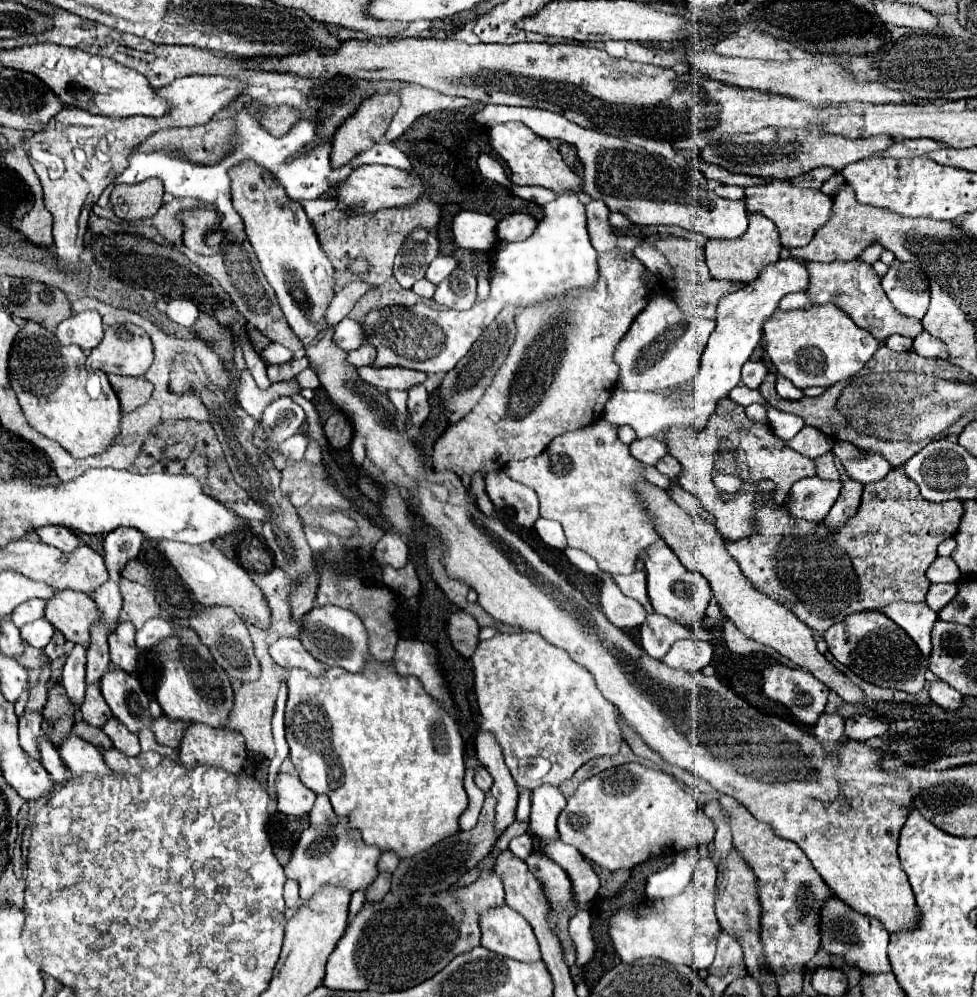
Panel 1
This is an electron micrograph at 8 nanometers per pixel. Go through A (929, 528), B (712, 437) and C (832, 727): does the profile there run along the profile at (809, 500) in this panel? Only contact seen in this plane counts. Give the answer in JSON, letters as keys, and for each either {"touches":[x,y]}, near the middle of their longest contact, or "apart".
{"A":{"touches":[801,518]},"B":{"touches":[799,479]},"C":"apart"}

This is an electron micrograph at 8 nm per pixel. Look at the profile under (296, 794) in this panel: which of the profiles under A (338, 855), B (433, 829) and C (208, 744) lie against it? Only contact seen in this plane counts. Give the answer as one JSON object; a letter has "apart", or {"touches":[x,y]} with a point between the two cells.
{"A":{"touches":[313,805]},"B":{"touches":[305,784]},"C":"apart"}

